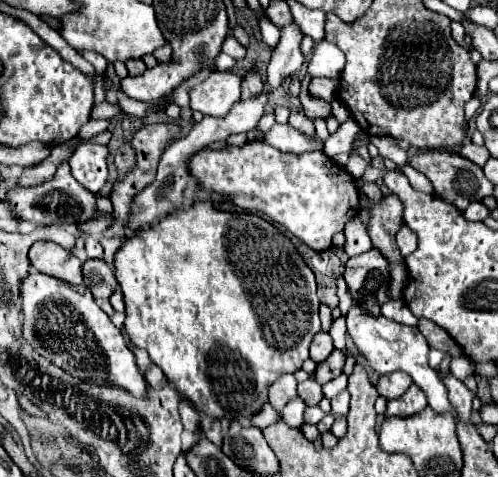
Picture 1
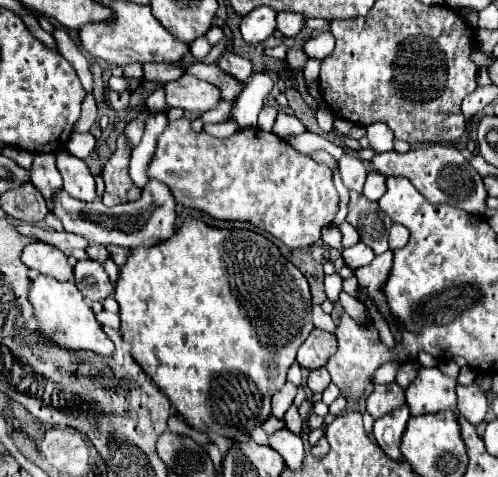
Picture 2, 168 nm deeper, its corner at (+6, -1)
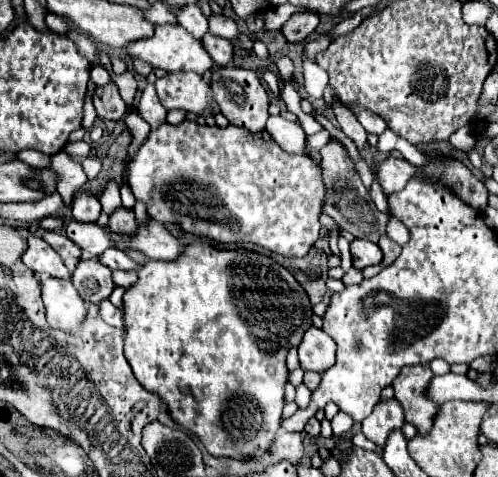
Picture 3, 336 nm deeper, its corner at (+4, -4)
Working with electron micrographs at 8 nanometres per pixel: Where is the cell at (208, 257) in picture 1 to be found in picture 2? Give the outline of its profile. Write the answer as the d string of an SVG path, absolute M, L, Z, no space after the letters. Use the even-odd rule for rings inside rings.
M186 220L176 228L176 234L154 248L136 248L130 252L126 264L120 268L120 280L116 284L116 302L120 304L120 320L122 320L122 338L130 344L130 354L144 370L144 374L170 398L170 404L176 408L178 416L194 430L204 434L218 434L230 440L246 440L250 430L262 424L270 412L270 398L286 384L286 372L290 364L296 360L296 350L312 332L312 302L310 288L304 274L288 262L280 250L262 234L250 230L218 230L206 226L202 220Z

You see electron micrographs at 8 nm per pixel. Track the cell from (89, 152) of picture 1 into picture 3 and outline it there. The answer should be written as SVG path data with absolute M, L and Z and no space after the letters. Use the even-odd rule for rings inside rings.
M80 189L72 197L72 215L78 221L96 221L100 215L100 201L86 189Z

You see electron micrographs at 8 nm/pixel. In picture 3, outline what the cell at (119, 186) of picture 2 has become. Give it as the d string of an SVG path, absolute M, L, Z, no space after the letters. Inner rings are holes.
M126 207L114 209L114 213L110 213L108 225L110 225L116 233L132 233L132 231L136 229L134 209L126 209Z

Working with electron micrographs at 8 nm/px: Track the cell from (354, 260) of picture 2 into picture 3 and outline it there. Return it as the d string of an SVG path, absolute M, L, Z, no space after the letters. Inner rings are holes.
M354 239L350 243L350 253L352 253L352 267L356 267L356 269L380 265L380 261L382 261L380 247L366 239Z

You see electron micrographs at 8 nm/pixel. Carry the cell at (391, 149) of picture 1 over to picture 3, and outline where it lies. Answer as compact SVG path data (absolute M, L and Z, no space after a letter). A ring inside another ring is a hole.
M354 107L354 115L356 115L356 119L360 121L360 125L366 129L366 133L382 135L382 133L388 129L386 121L384 121L380 115L374 115L374 113L364 111L364 109L358 109L358 107Z

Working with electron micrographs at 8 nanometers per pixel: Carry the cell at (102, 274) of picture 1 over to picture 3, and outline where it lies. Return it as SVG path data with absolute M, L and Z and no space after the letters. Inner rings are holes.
M98 259L80 261L72 275L72 283L86 303L100 303L102 299L108 299L114 289L112 271Z

